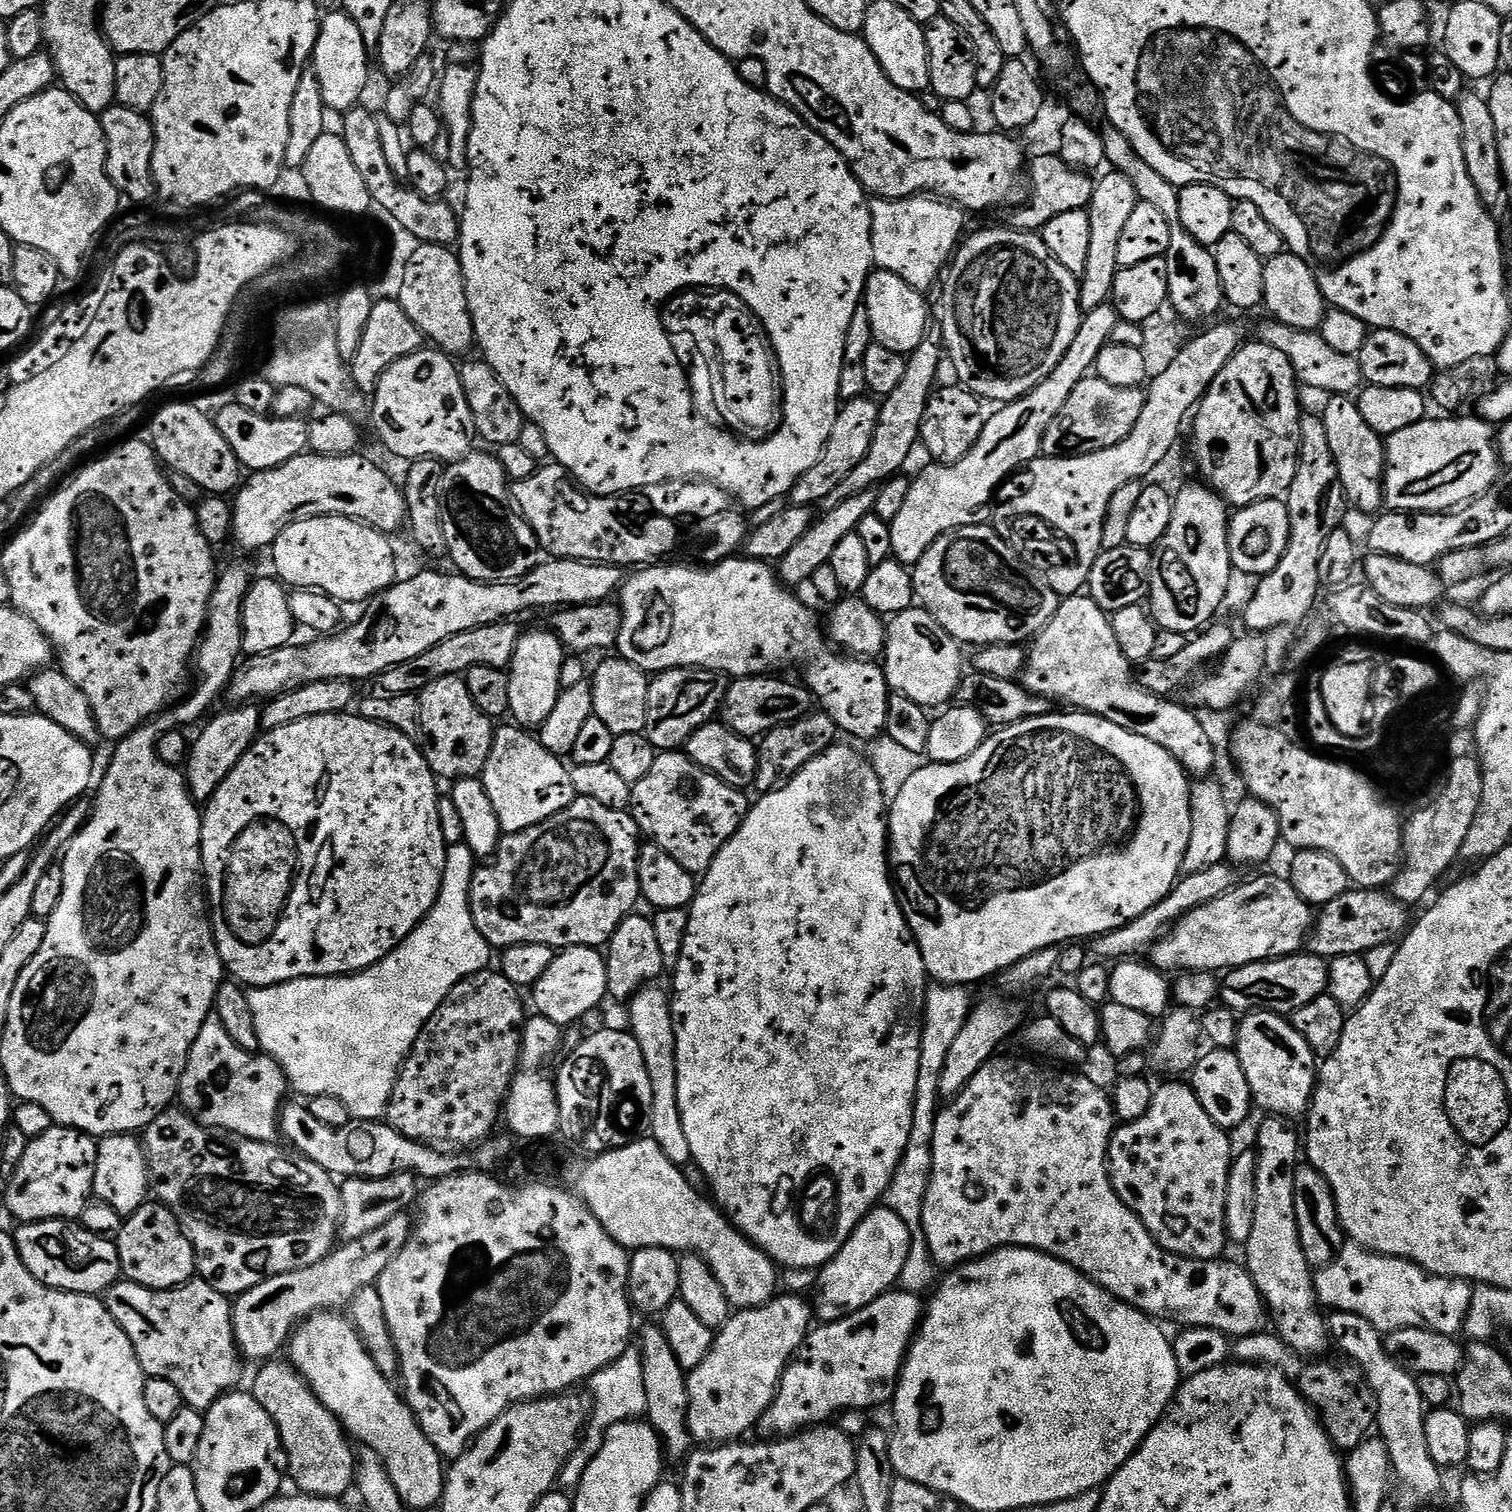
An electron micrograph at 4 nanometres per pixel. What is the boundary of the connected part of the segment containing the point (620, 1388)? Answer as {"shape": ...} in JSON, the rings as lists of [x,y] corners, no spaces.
{"shape":[[[629,1350],[622,1354],[622,1358],[615,1360],[610,1366],[598,1370],[593,1374],[590,1387],[592,1414],[588,1418],[588,1426],[584,1429],[580,1443],[570,1454],[560,1471],[559,1487],[564,1490],[574,1490],[582,1482],[582,1474],[586,1474],[586,1466],[598,1454],[604,1436],[618,1422],[626,1422],[643,1417],[648,1411],[646,1406],[646,1378],[642,1378],[642,1358],[639,1351]]]}

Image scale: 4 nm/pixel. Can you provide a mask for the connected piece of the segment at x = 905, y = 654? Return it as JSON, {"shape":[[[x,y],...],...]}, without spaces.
{"shape":[[[913,606],[899,612],[887,621],[882,653],[882,667],[889,689],[918,702],[925,710],[947,705],[951,701],[948,699],[957,695],[962,679],[960,651],[961,645],[938,626],[925,608]]]}

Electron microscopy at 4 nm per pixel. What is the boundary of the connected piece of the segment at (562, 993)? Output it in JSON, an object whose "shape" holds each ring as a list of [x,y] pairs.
{"shape":[[[586,946],[557,951],[554,962],[550,962],[546,972],[530,989],[532,1000],[536,1003],[535,1011],[561,1026],[572,1024],[587,1012],[594,1011],[608,996],[604,957],[603,951]]]}

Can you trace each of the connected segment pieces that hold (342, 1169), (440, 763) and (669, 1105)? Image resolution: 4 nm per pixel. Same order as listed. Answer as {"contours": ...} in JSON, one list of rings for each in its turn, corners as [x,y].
{"contours":[[[[285,1103],[278,1117],[278,1132],[285,1136],[291,1147],[299,1155],[310,1162],[322,1166],[333,1178],[351,1178],[353,1180],[381,1180],[399,1172],[411,1172],[425,1181],[444,1180],[447,1176],[455,1176],[465,1171],[463,1151],[445,1150],[427,1142],[406,1138],[398,1130],[394,1130],[383,1119],[353,1119],[344,1126],[326,1126],[326,1122],[318,1122],[314,1114],[303,1103]]],[[[459,676],[438,678],[438,682],[430,682],[418,695],[422,751],[433,774],[447,782],[479,777],[486,766],[486,758],[490,758],[494,724],[474,706],[466,682]]],[[[645,986],[629,1001],[630,1031],[638,1042],[639,1049],[646,1061],[646,1072],[650,1077],[653,1091],[651,1114],[648,1130],[651,1139],[663,1150],[663,1154],[677,1167],[681,1168],[692,1160],[689,1142],[686,1141],[685,1131],[682,1130],[681,1112],[677,1100],[677,1036],[674,1034],[671,999],[657,986]]]]}

